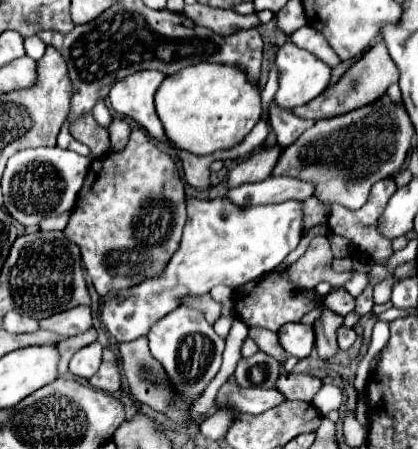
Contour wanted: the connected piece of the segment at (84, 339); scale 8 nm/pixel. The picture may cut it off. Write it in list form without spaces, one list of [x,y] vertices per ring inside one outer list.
[[[93,328],[87,330],[87,332],[83,332],[83,334],[79,334],[79,336],[61,340],[61,342],[57,344],[57,350],[59,350],[59,366],[57,366],[57,368],[59,368],[59,374],[67,374],[67,364],[69,364],[69,360],[71,360],[71,356],[73,356],[79,348],[83,348],[83,346],[95,342],[95,340],[97,340],[97,332],[95,332]]]

